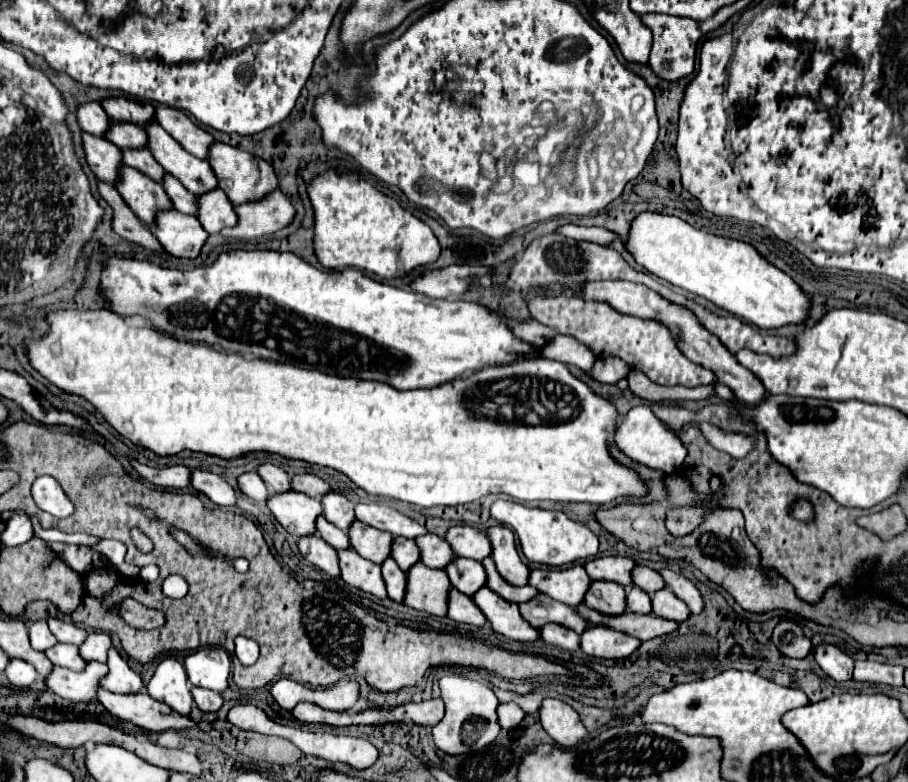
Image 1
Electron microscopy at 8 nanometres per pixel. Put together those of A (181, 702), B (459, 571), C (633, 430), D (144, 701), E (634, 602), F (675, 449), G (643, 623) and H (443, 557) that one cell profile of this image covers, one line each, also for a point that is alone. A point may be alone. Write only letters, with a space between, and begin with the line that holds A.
A
B
C F
D
E
G
H

